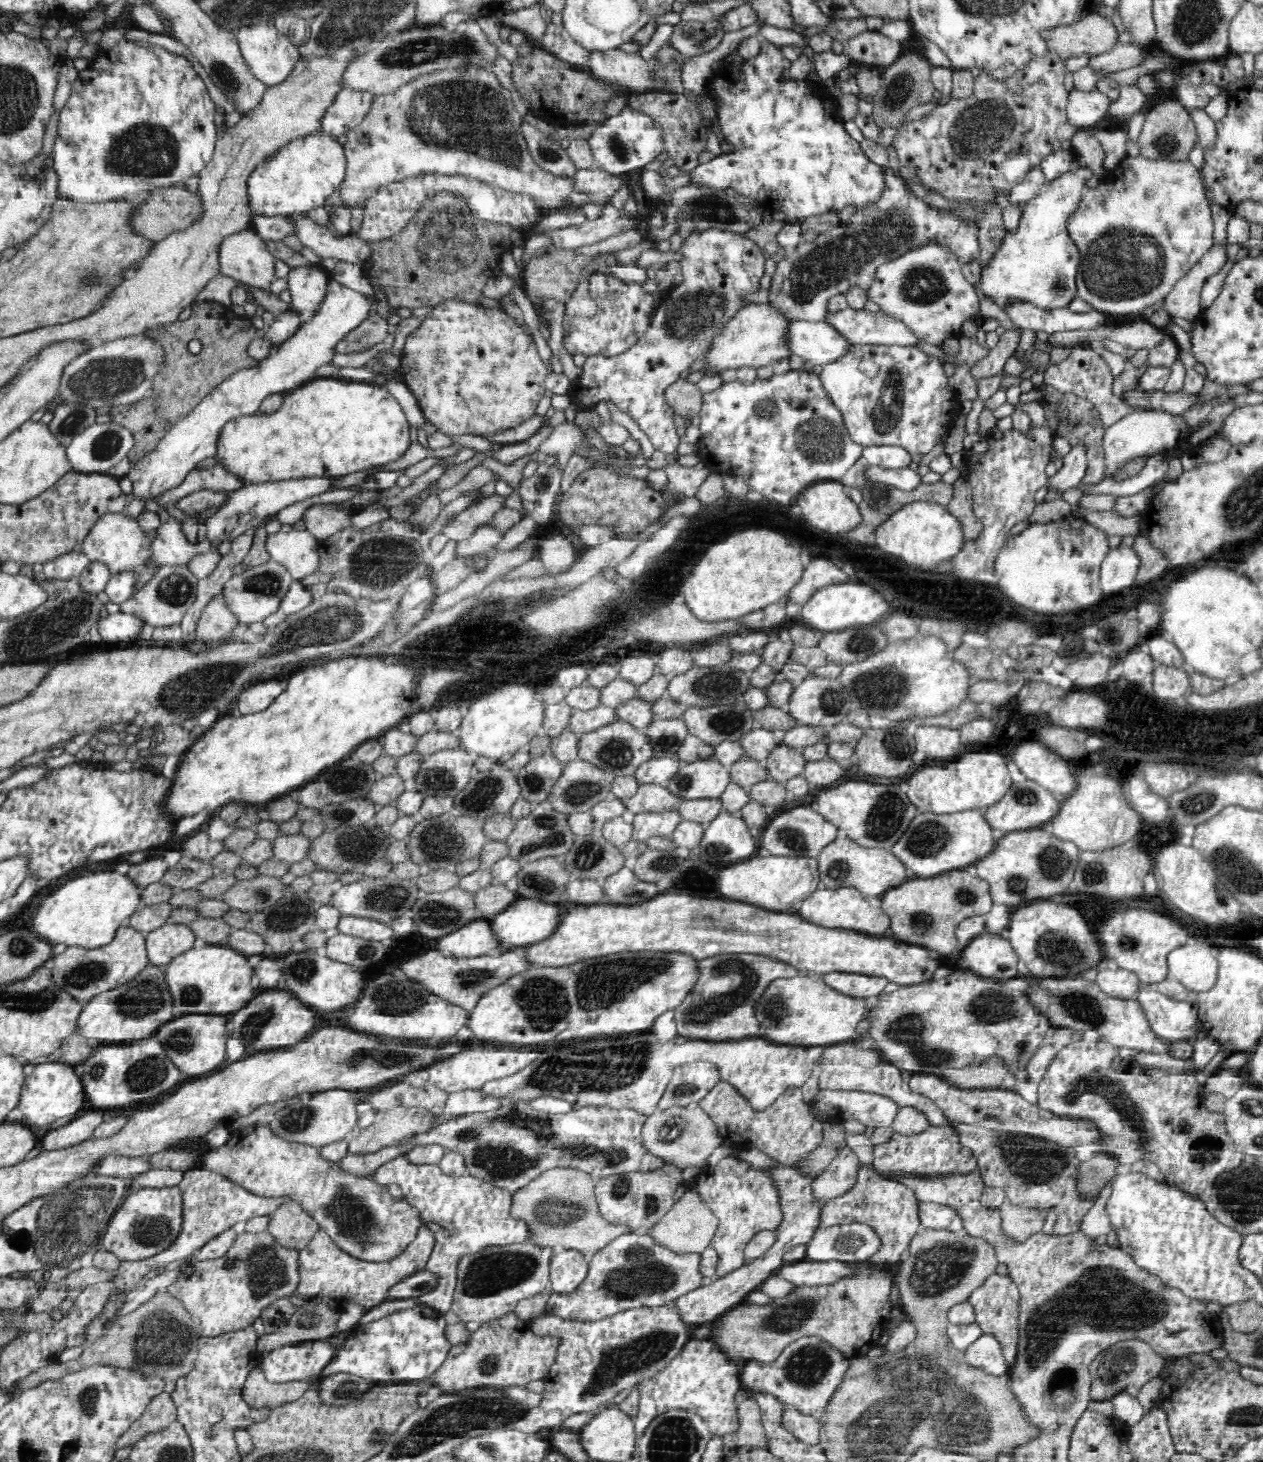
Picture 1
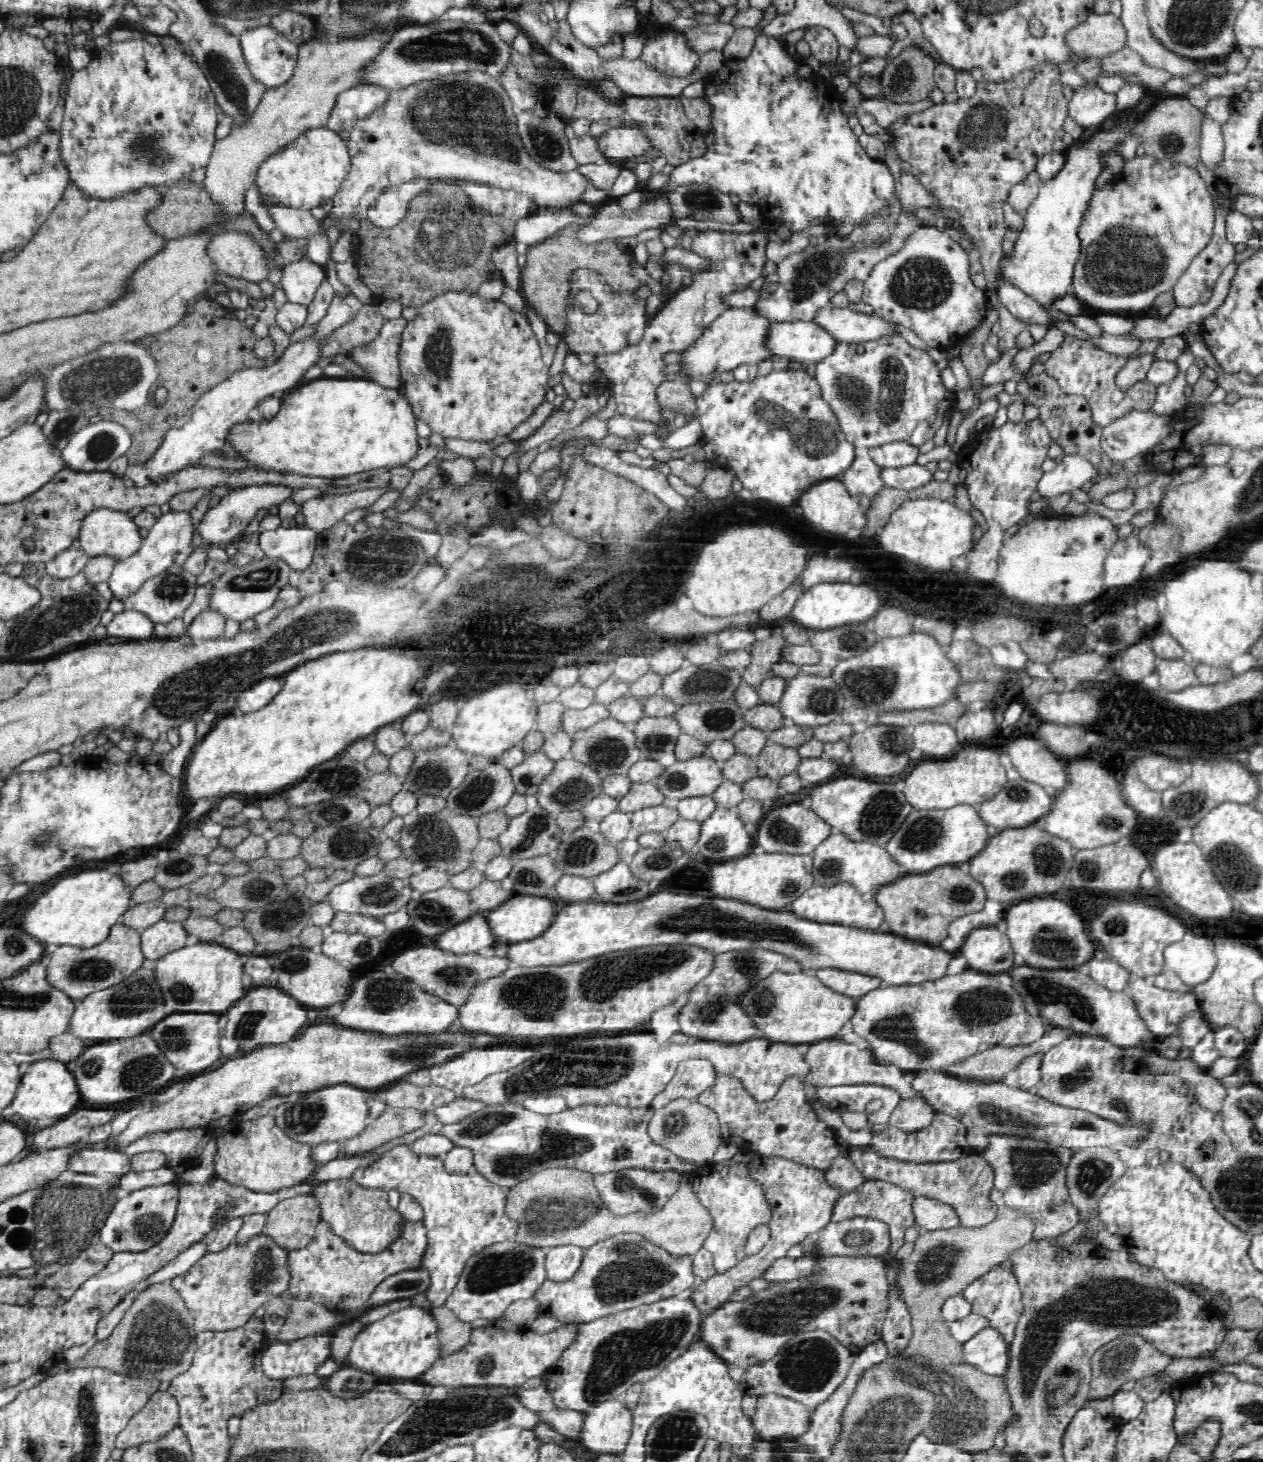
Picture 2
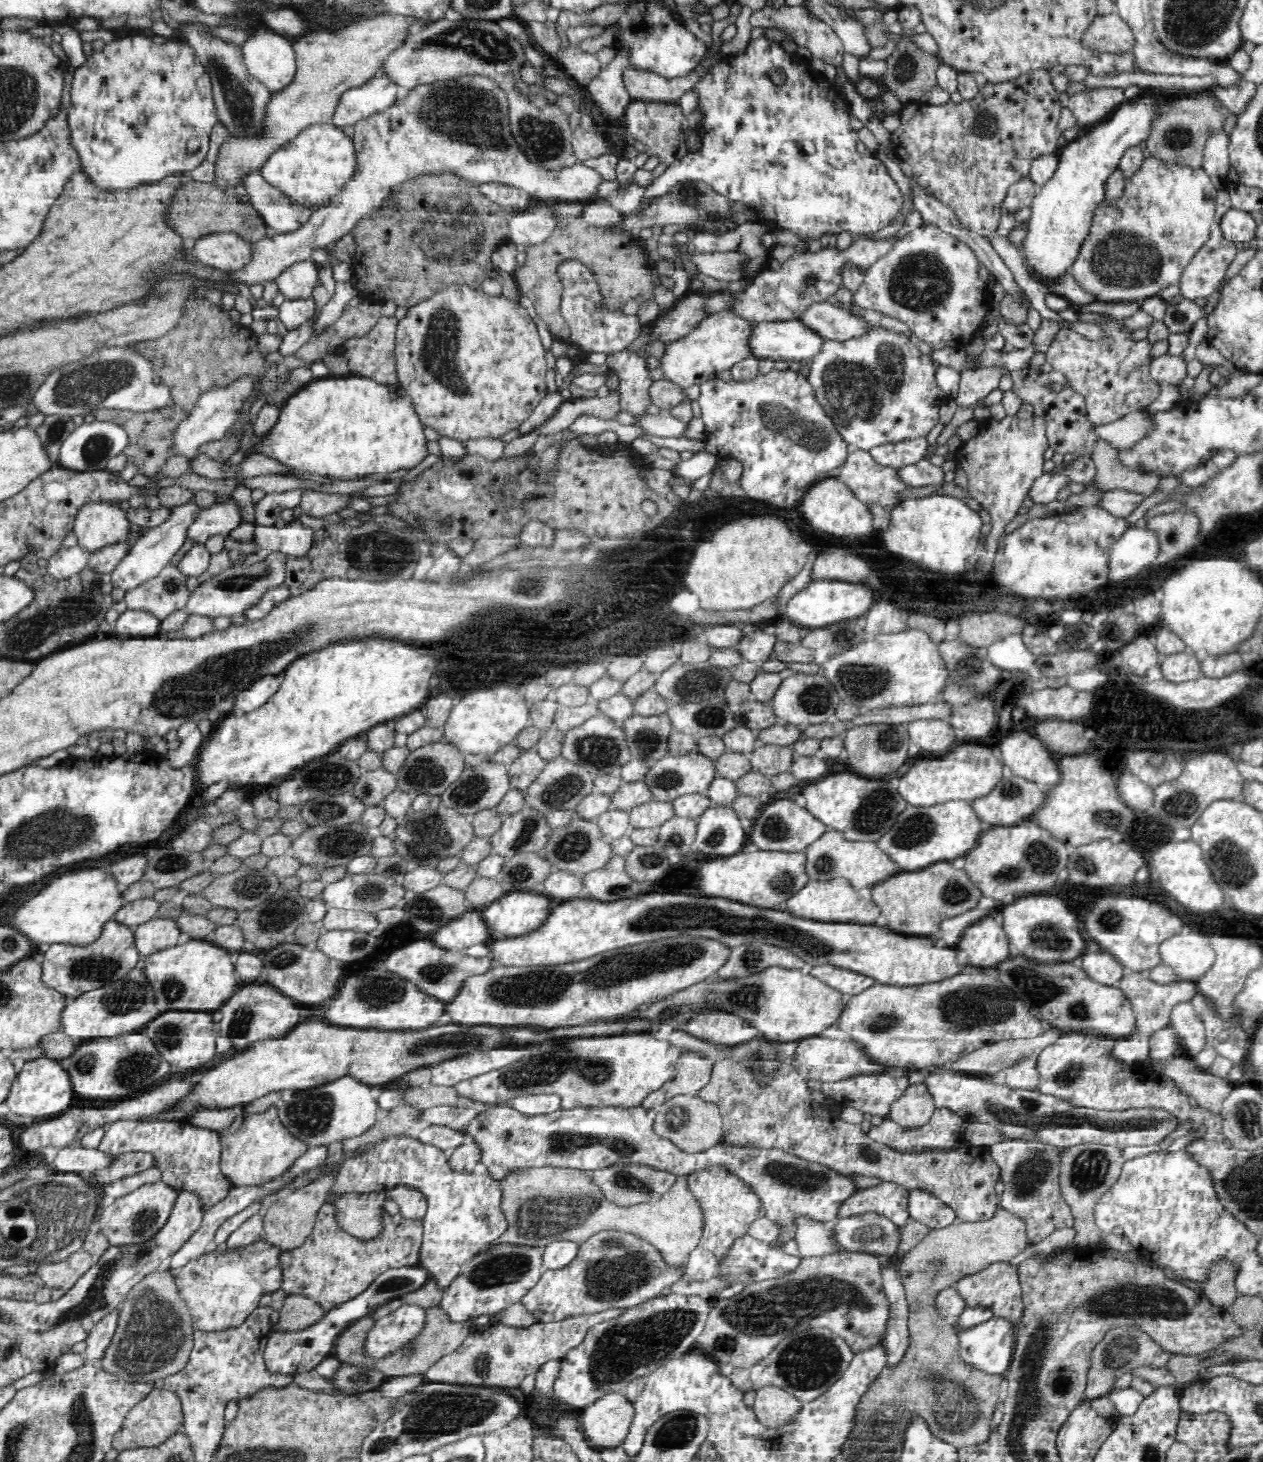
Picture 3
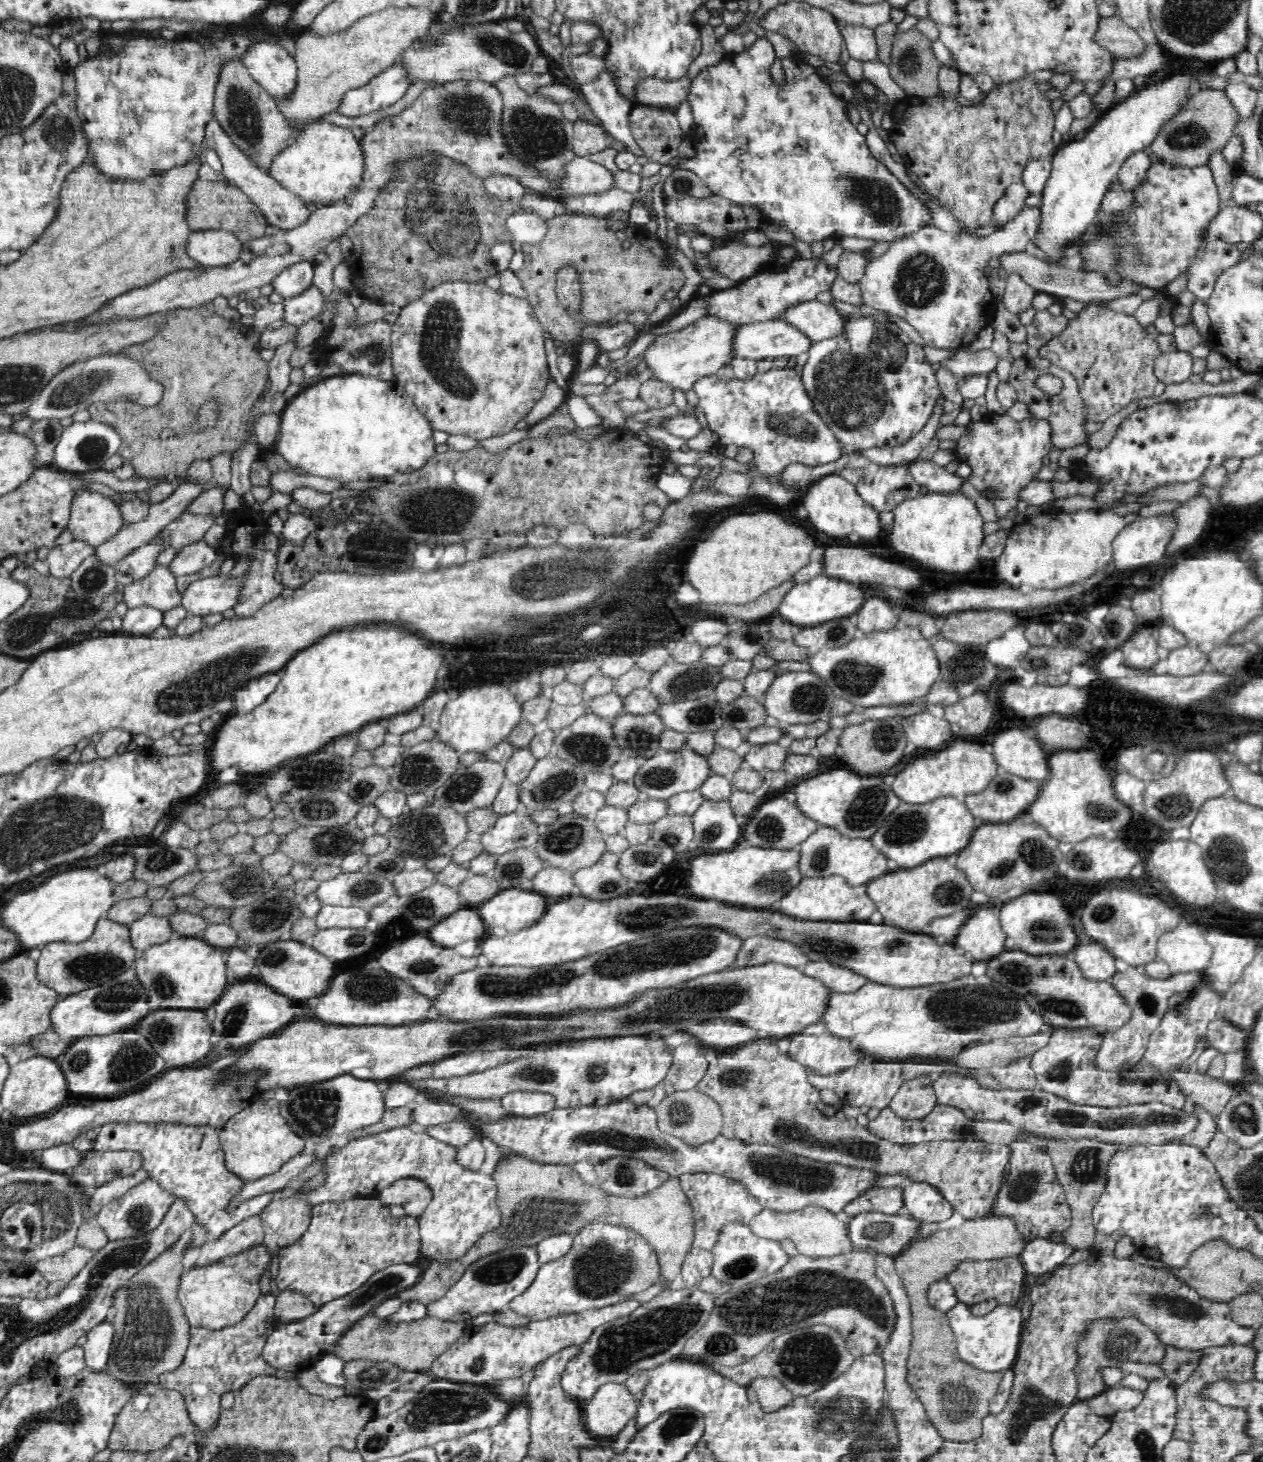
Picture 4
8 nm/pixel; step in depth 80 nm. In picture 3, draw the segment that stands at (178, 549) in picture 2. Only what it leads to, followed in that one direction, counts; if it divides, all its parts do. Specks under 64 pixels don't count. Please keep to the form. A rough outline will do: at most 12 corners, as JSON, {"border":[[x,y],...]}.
{"border":[[192,498],[148,530],[111,572],[114,588],[140,586],[170,564],[204,509]]}

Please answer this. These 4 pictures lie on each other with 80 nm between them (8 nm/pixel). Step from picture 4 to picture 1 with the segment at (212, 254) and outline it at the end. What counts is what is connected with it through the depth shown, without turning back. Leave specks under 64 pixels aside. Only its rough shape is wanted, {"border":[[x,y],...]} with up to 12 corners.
{"border":[[244,230],[218,246],[222,275],[266,290],[276,278],[264,240]]}

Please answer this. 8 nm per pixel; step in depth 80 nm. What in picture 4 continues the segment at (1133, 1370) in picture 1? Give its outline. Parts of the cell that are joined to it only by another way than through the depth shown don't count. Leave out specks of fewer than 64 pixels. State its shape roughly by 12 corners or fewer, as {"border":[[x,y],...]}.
{"border":[[1096,1317],[1076,1342],[1075,1397],[1104,1393],[1098,1369],[1159,1365],[1142,1319]]}

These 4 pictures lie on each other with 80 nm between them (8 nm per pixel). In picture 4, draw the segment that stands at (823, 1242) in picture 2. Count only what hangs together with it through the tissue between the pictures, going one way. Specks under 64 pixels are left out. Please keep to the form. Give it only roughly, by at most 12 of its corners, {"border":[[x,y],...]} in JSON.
{"border":[[862,1212],[848,1222],[855,1249],[891,1256],[912,1245],[924,1219]]}

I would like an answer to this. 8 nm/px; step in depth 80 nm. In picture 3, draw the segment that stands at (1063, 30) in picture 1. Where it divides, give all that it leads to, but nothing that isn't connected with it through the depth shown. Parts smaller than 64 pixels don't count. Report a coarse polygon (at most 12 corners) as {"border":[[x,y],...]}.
{"border":[[1118,9],[1094,18],[1084,46],[1117,56],[1133,52],[1136,37]]}

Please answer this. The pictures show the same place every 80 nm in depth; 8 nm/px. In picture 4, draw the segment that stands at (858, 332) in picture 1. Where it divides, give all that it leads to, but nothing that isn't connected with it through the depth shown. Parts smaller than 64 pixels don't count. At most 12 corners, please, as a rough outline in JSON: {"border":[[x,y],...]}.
{"border":[[817,298],[775,320],[812,343],[841,333],[841,314]]}

